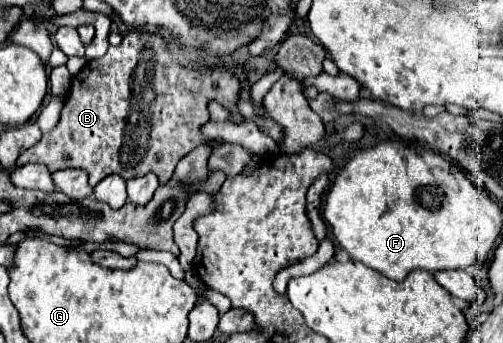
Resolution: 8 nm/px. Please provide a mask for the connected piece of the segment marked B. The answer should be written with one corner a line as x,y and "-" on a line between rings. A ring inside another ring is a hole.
132,31
124,35
118,47
110,47
104,57
90,61
80,71
80,77
76,73
70,81
58,125
42,135
34,147
26,149
18,157
16,167
42,163
52,173
78,167
88,173
92,187
112,173
126,181
154,173
160,185
166,185
184,155
200,145
212,147
212,139
206,139
200,131
200,127
210,121
208,101
218,101
228,109
232,123
244,121
236,107
242,83
224,63
198,67
196,63
180,61
160,33
150,33
146,67
138,67
142,49
142,33

